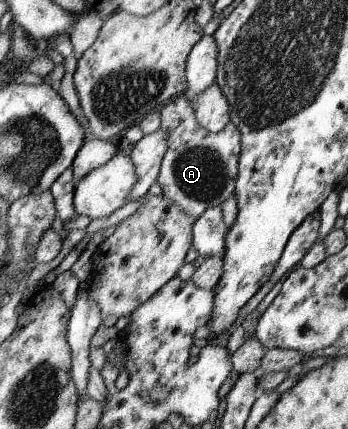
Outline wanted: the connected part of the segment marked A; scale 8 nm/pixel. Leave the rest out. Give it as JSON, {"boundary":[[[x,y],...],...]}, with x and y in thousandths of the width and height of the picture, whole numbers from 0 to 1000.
{"boundary":[[[526,221],[503,228],[497,238],[486,238],[483,247],[466,252],[460,266],[468,280],[460,298],[486,303],[486,312],[480,312],[486,345],[480,345],[480,354],[468,364],[451,427],[468,441],[474,459],[506,473],[520,490],[529,490],[532,499],[572,510],[589,490],[652,471],[672,455],[684,410],[684,366],[693,350],[687,303],[661,291],[626,312],[598,308],[589,298],[572,294],[552,242],[532,233]]]}

